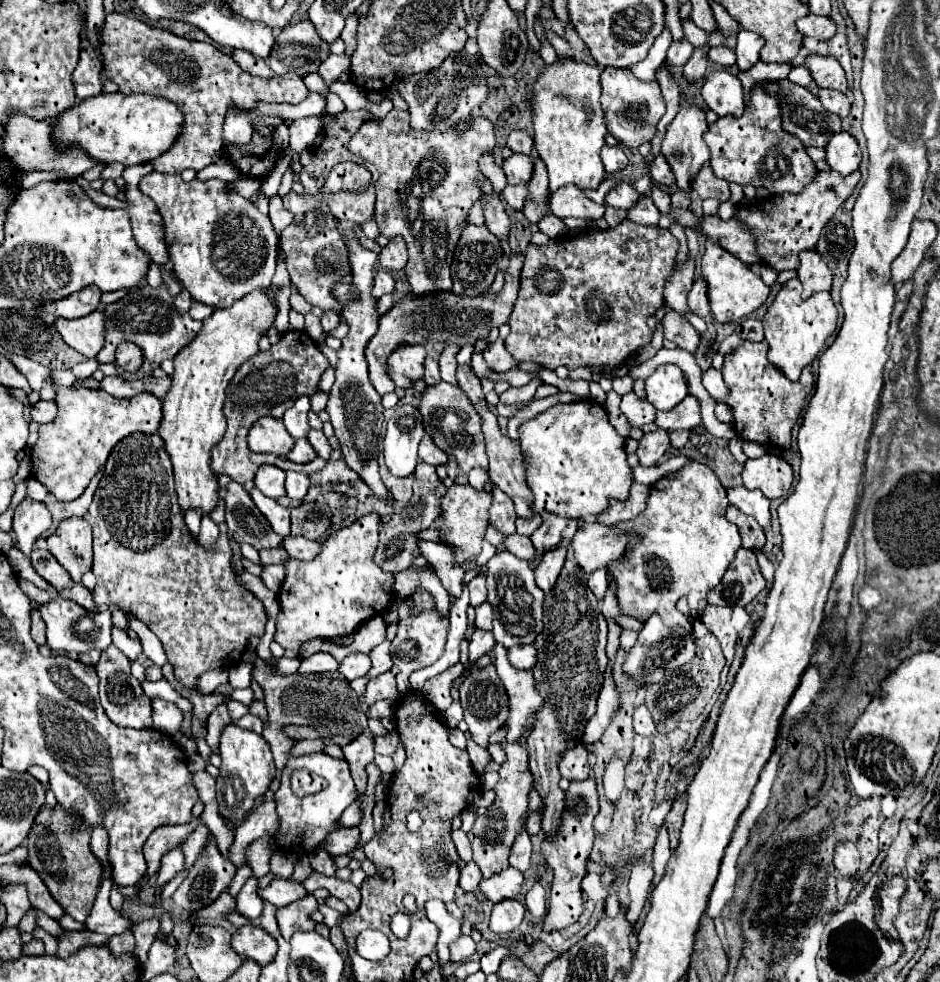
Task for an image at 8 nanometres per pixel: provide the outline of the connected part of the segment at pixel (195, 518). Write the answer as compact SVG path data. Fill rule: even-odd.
M192 508L192 510L186 512L186 524L188 524L188 528L192 530L194 536L196 536L198 530L200 530L200 518L202 518L202 514L198 512L198 508Z

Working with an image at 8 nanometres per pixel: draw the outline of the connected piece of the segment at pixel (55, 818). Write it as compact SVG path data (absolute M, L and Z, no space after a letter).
M44 804L36 814L34 826L26 838L28 864L40 874L52 898L64 908L64 912L78 922L84 922L84 918L90 914L102 882L102 864L90 852L88 842L88 826L80 824L70 812L60 808L60 804L56 804L54 808Z

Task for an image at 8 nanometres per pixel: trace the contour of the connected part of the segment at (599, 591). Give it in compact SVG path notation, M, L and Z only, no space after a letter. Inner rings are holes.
M596 570L596 572L588 574L588 576L586 576L586 584L588 584L588 588L594 592L594 596L602 600L604 594L606 594L606 590L608 590L606 570Z

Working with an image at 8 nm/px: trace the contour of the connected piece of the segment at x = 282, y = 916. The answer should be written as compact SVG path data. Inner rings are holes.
M312 894L276 910L278 928L284 936L284 940L290 940L296 930L314 930L316 922L312 914L318 910L318 902Z

